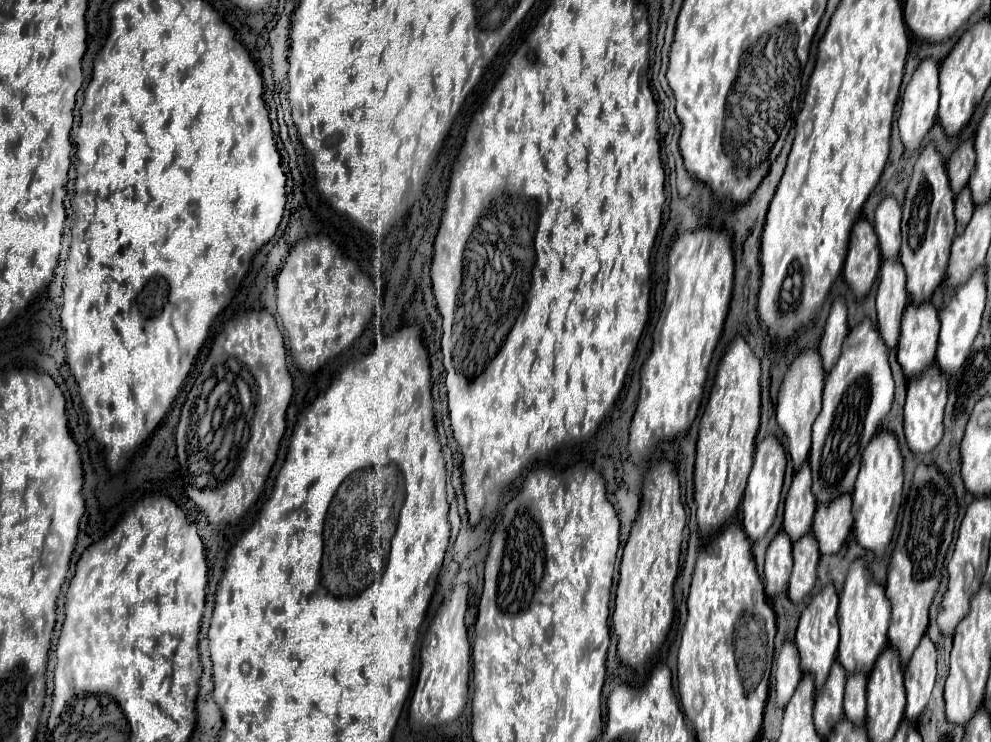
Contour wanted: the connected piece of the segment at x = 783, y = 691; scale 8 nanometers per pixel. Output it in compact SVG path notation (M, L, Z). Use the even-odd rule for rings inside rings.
M785 642L779 656L777 656L777 670L775 670L775 690L777 690L777 706L785 708L801 680L799 668L799 652L793 642Z

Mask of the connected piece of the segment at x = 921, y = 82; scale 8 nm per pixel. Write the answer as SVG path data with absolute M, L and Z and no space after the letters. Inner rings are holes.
M925 60L913 74L901 98L899 130L907 154L913 154L933 128L939 106L939 66Z

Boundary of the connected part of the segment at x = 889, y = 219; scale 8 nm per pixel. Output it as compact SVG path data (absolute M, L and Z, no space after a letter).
M887 196L875 210L875 232L883 258L899 258L899 230L901 206L893 196Z

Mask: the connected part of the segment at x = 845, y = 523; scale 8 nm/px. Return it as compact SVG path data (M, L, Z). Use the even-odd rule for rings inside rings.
M843 494L829 504L819 504L811 532L819 542L821 554L837 554L845 538L849 536L851 526L851 494Z

